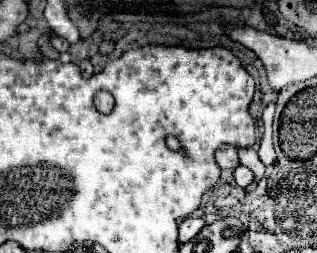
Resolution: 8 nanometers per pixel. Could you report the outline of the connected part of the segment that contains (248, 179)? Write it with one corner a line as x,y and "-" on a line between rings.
237,167
237,171
233,171
233,177
235,177
235,183
239,185
239,187
247,187
247,185
251,185
253,183
253,179
255,179
255,175
253,175
253,171
251,169
247,169
247,167

